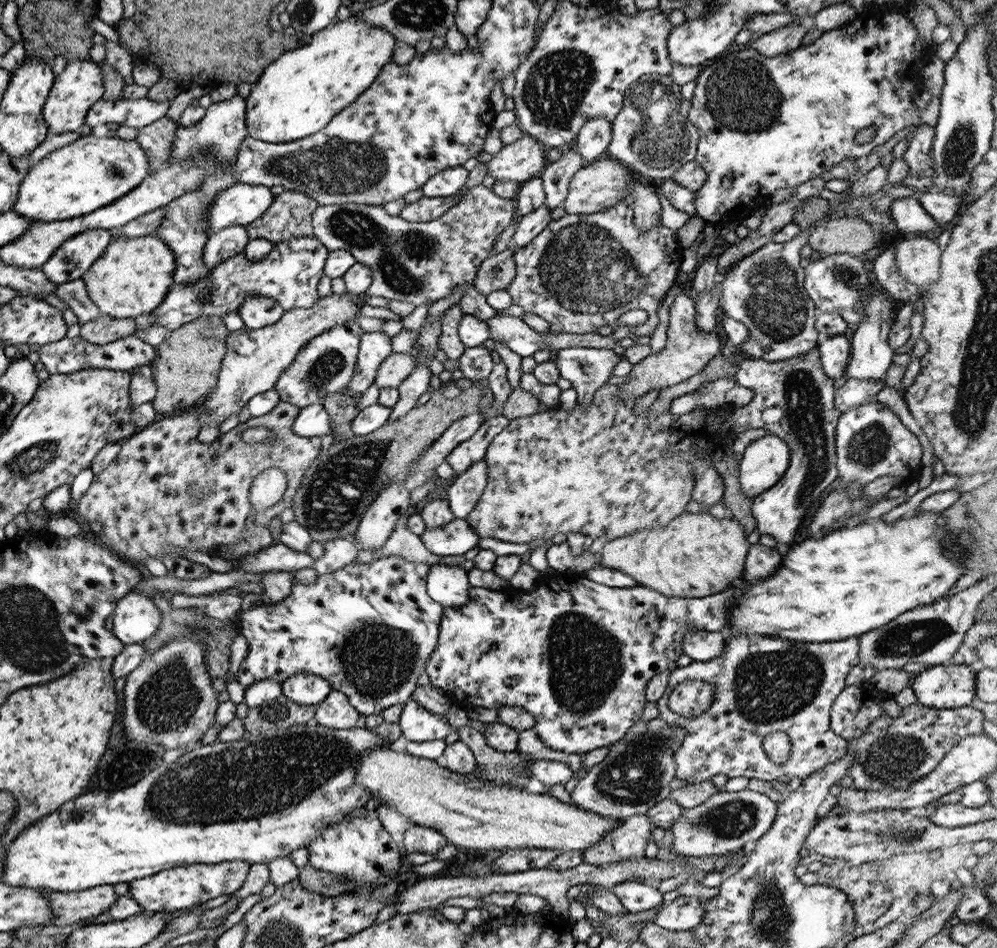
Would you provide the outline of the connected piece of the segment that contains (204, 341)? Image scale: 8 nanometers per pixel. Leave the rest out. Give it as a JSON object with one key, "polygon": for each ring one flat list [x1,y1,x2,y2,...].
{"polygon":[[216,315,199,316,183,327,168,332,165,341,158,345,158,356,152,362,152,376,157,395,152,404,159,417,171,416,200,402,218,384,221,364,226,354,229,328]]}

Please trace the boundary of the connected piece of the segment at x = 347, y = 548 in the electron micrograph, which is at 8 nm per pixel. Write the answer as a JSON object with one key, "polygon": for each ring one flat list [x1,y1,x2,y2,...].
{"polygon":[[353,535,326,540,322,542,322,545,324,546,324,555,316,558,313,566,318,576,334,572,351,564,360,551,359,547,354,544]]}

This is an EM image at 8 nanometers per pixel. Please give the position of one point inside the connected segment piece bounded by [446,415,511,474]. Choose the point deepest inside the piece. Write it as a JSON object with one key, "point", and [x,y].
{"point":[474,449]}

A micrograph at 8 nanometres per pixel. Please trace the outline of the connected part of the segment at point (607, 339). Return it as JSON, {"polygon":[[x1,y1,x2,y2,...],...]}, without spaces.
{"polygon":[[498,313,485,321,493,340,499,340,524,358,532,356,544,346,550,346,559,351,563,348,607,348,613,349,616,341,611,335,602,336,596,332,570,335,568,333,541,333,532,330,520,317,506,313]]}

